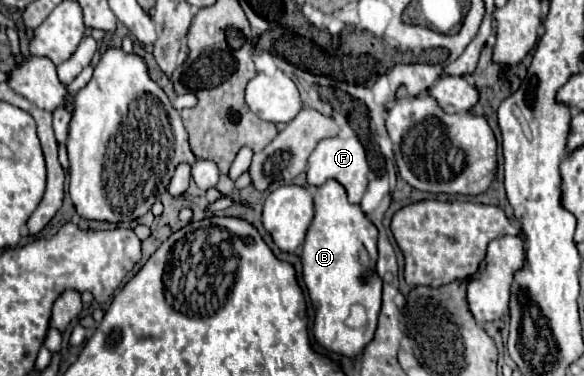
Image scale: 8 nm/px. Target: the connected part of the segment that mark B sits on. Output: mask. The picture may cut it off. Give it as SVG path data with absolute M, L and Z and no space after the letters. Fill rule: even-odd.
M327 180L325 184L317 186L315 218L303 242L301 264L303 280L313 300L313 308L317 312L313 334L317 342L327 350L345 356L355 356L373 338L373 332L377 328L377 314L381 310L381 278L375 274L375 260L375 224L357 204L349 204L347 192L337 180ZM348 324L357 324L357 327L365 328L349 328L351 326Z

